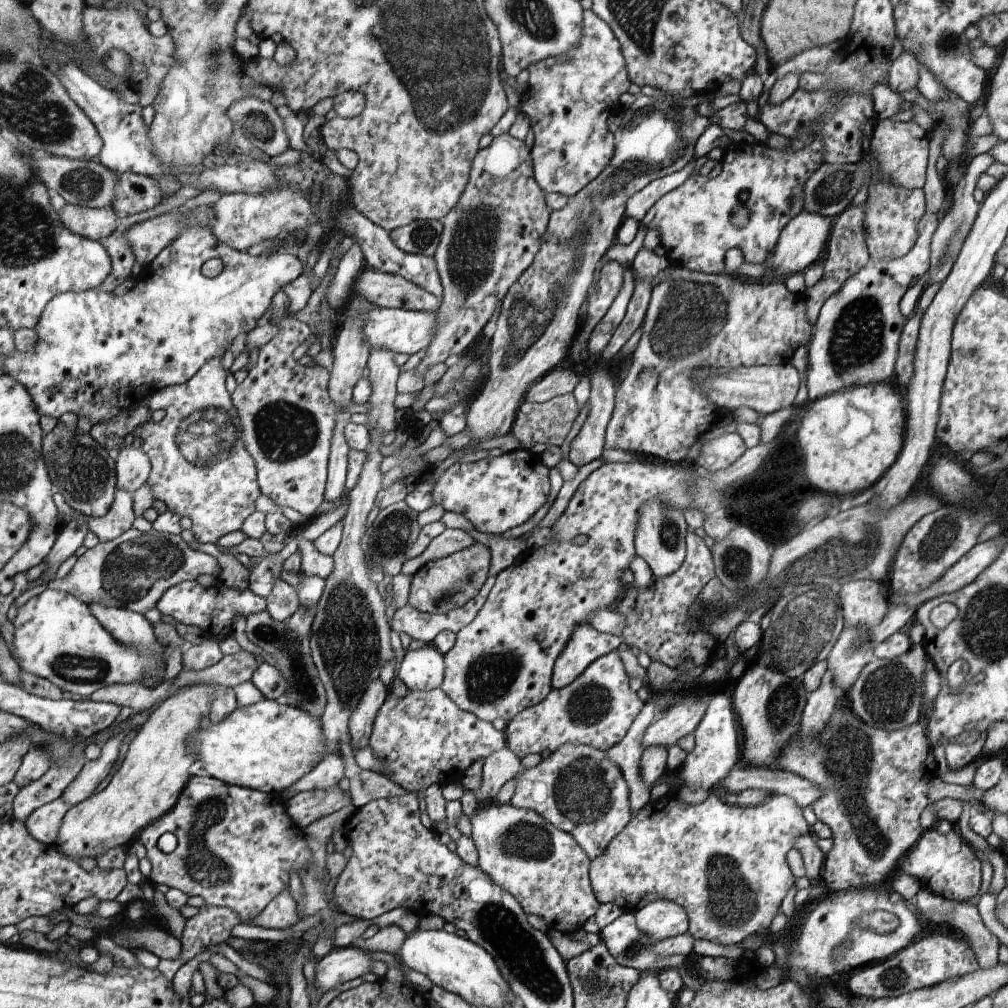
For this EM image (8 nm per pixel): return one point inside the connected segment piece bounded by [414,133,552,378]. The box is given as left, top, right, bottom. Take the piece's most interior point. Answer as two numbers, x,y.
492,235

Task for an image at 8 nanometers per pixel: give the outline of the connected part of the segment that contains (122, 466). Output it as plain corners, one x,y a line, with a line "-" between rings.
130,440
120,448
115,461
115,487
133,494
147,482
151,473
151,462
140,449
131,446

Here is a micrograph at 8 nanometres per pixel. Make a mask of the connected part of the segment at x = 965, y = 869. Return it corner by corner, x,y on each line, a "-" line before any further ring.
956,826
944,835
938,834
936,828
926,829
900,862
898,873
915,876
921,886
930,887
935,894
962,903
974,898
982,884
982,863
974,851

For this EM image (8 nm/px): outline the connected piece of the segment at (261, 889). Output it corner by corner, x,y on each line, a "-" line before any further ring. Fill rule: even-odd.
194,775
180,793
177,804
158,821
148,825
140,833
140,843
146,848
146,858
152,865
149,881
178,888
184,894
200,896
206,907
224,907
233,910
240,923
254,925
255,918
287,888
290,868
299,872
311,860
302,829
298,830
286,816
281,793
268,793
240,785
231,785
208,775
-
164,832
172,832
177,838
176,849
166,854
158,849
158,838

